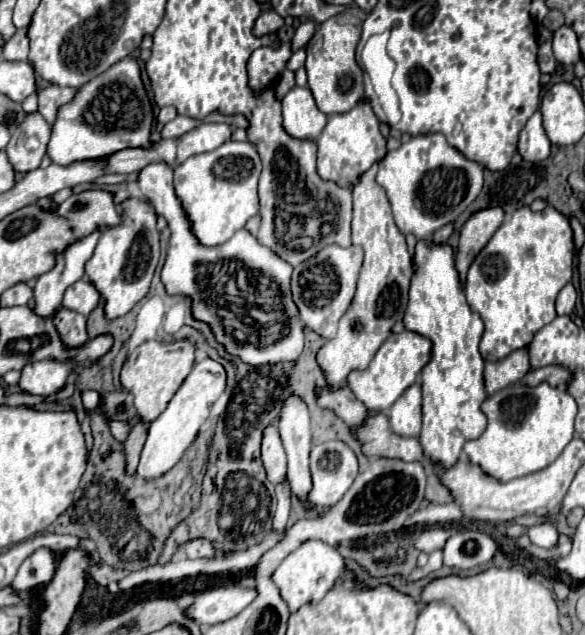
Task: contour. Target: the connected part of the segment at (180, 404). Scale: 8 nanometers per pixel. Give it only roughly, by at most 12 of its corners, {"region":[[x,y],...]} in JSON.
{"region":[[206,358],[148,426],[136,474],[160,478],[180,462],[226,388]]}

